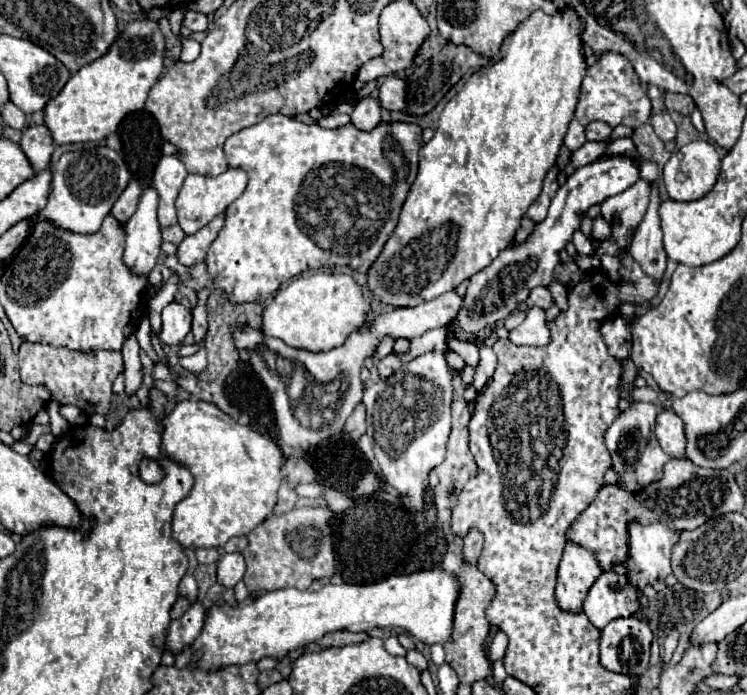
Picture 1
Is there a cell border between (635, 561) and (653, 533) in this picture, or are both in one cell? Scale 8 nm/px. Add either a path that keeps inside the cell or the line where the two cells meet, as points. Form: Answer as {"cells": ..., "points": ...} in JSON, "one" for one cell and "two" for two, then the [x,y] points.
{"cells":"one","points":[[653,551]]}

